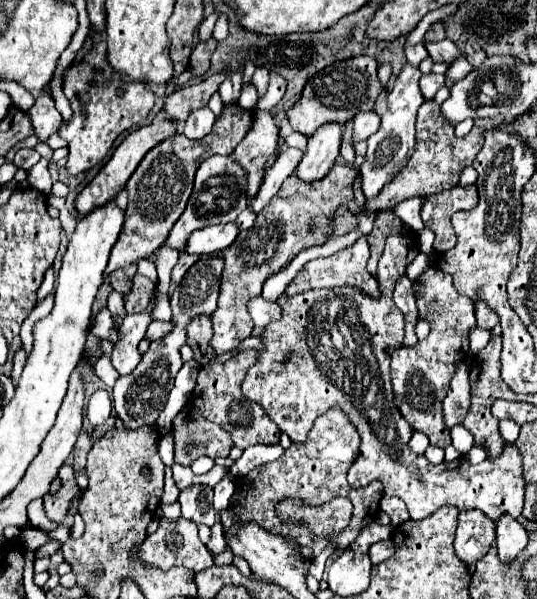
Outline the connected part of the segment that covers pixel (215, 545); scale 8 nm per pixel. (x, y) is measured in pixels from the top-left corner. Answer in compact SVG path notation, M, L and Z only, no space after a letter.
M215 523L215 525L211 527L211 539L209 539L209 543L207 543L207 549L209 549L213 555L219 555L221 551L227 549L227 543L223 541L223 533L221 533L221 525L219 525L219 523Z

